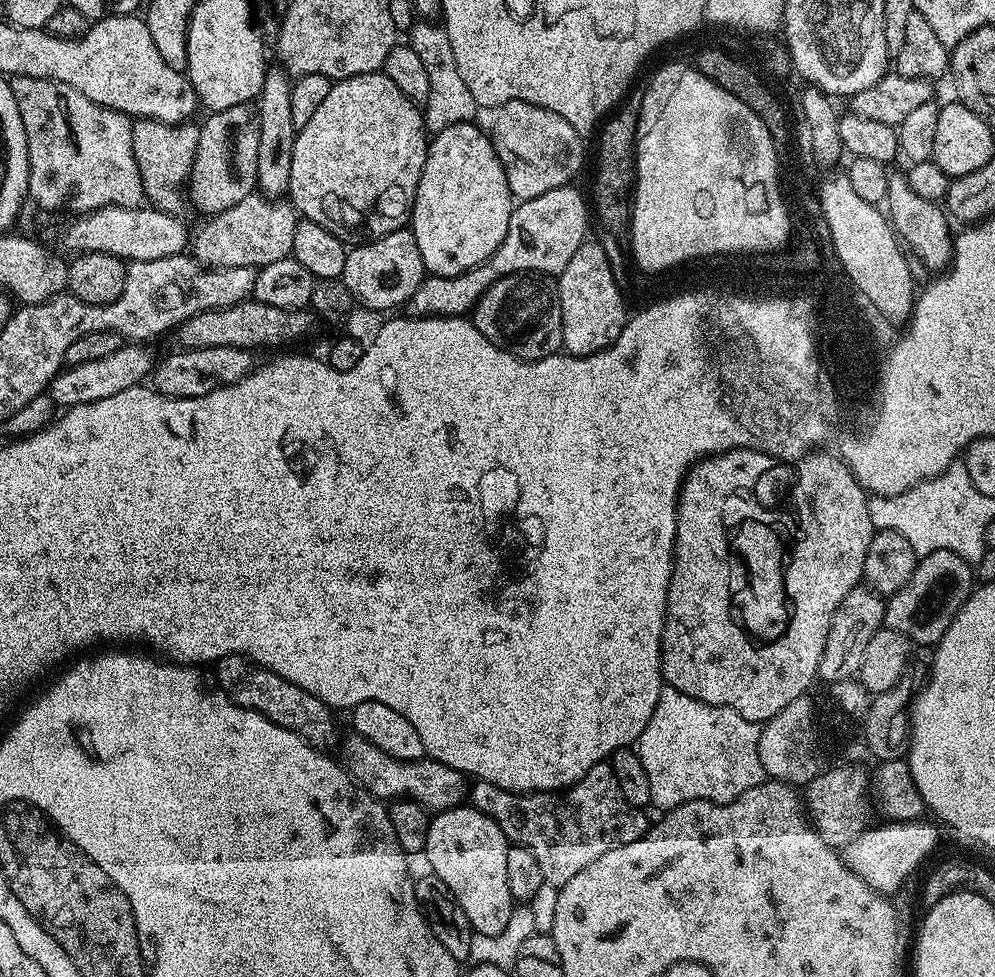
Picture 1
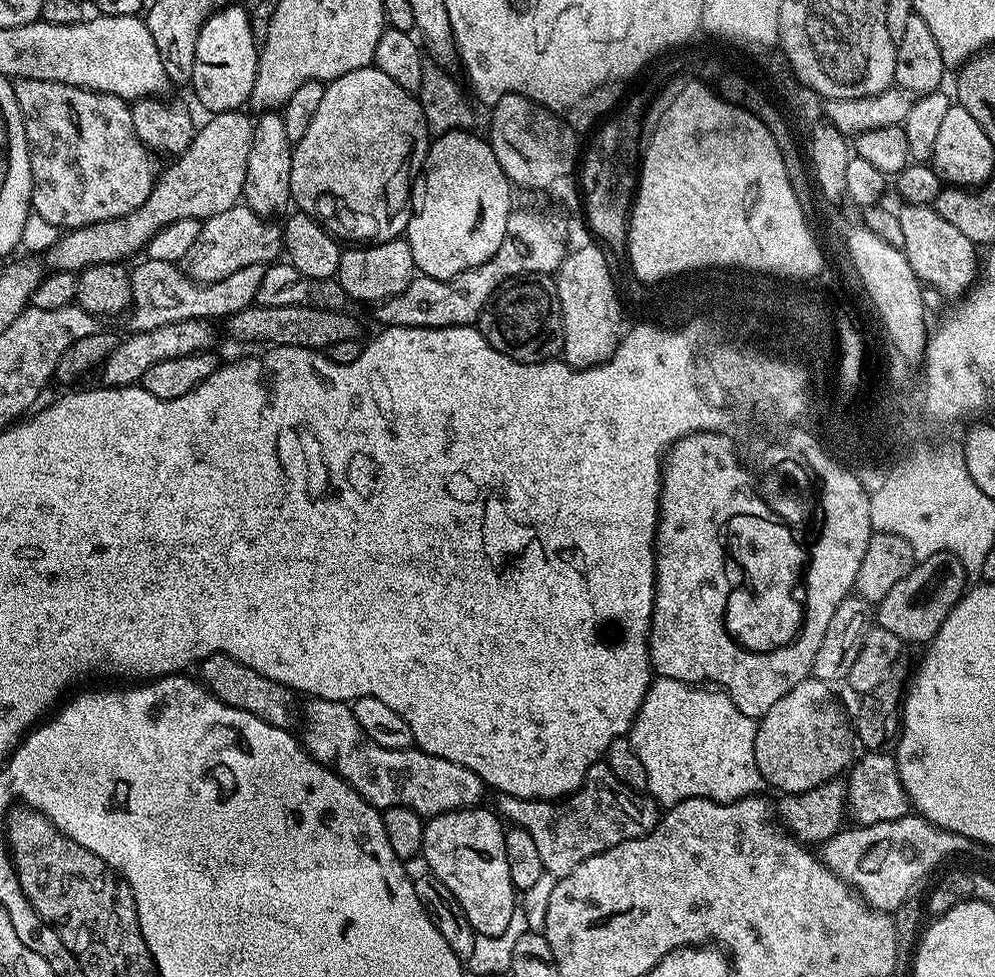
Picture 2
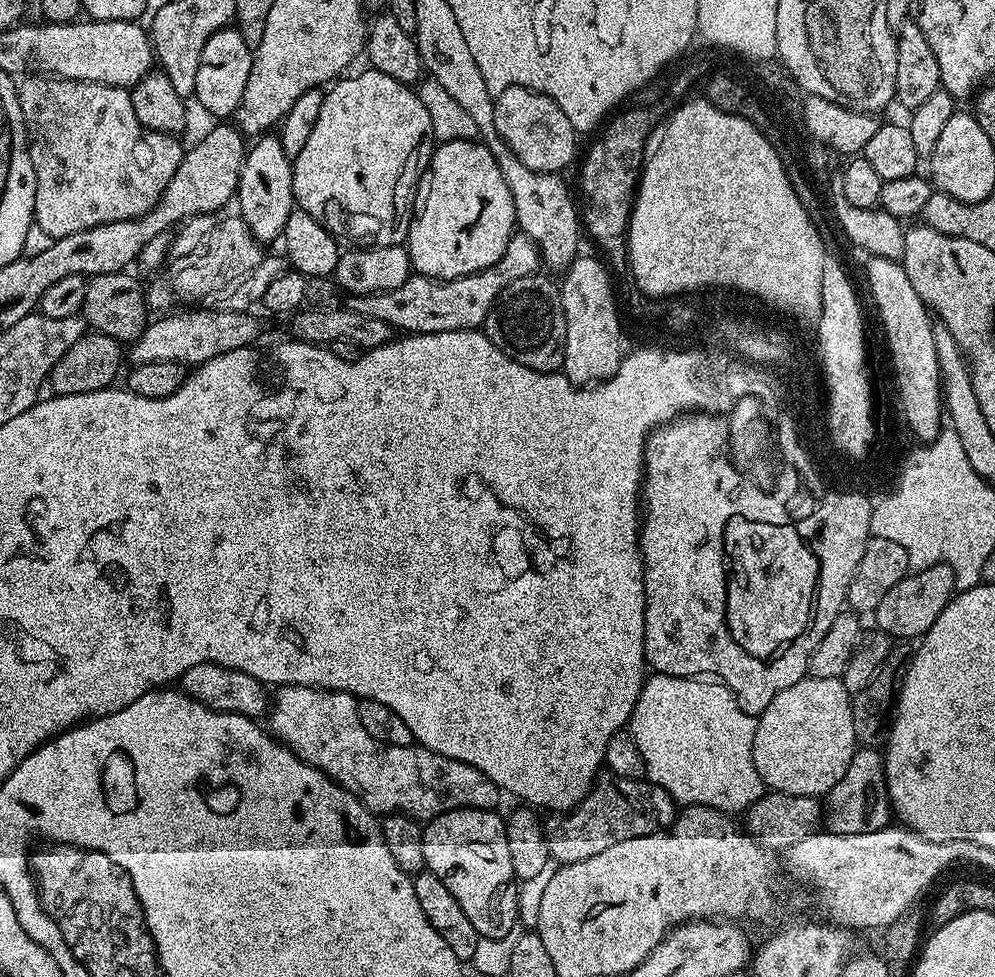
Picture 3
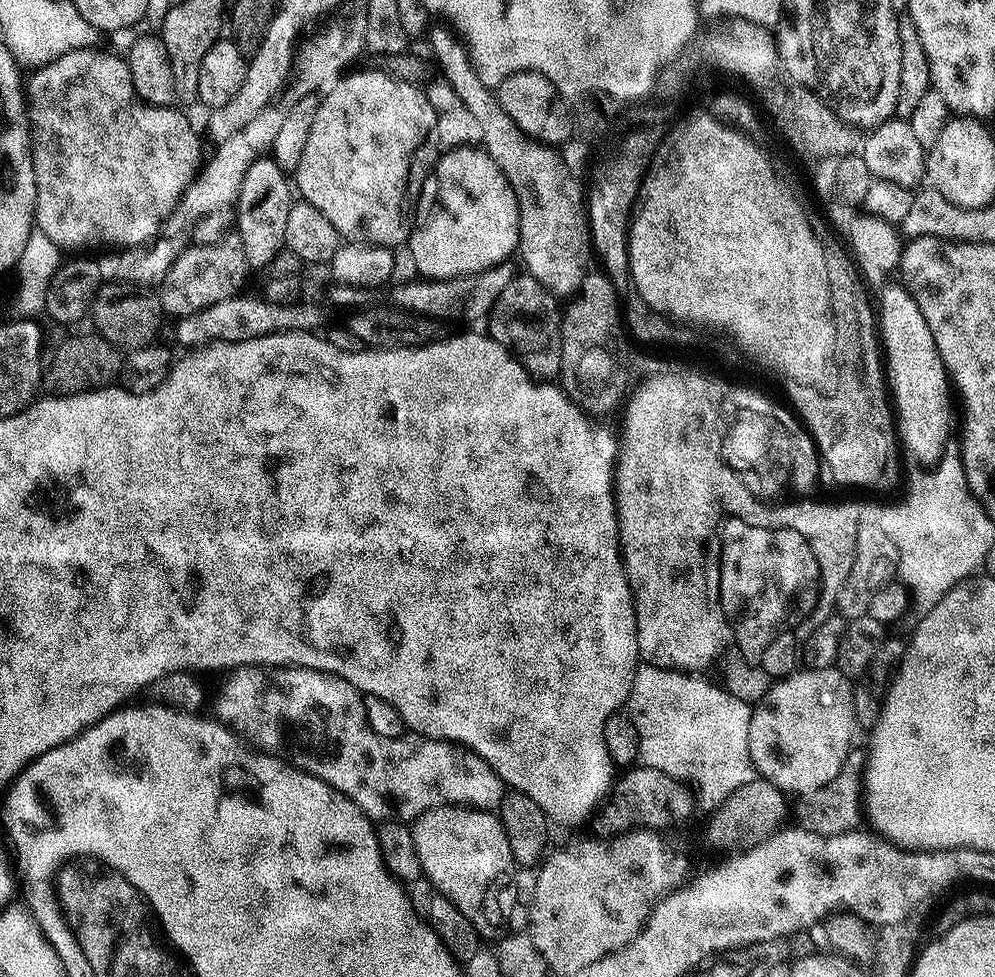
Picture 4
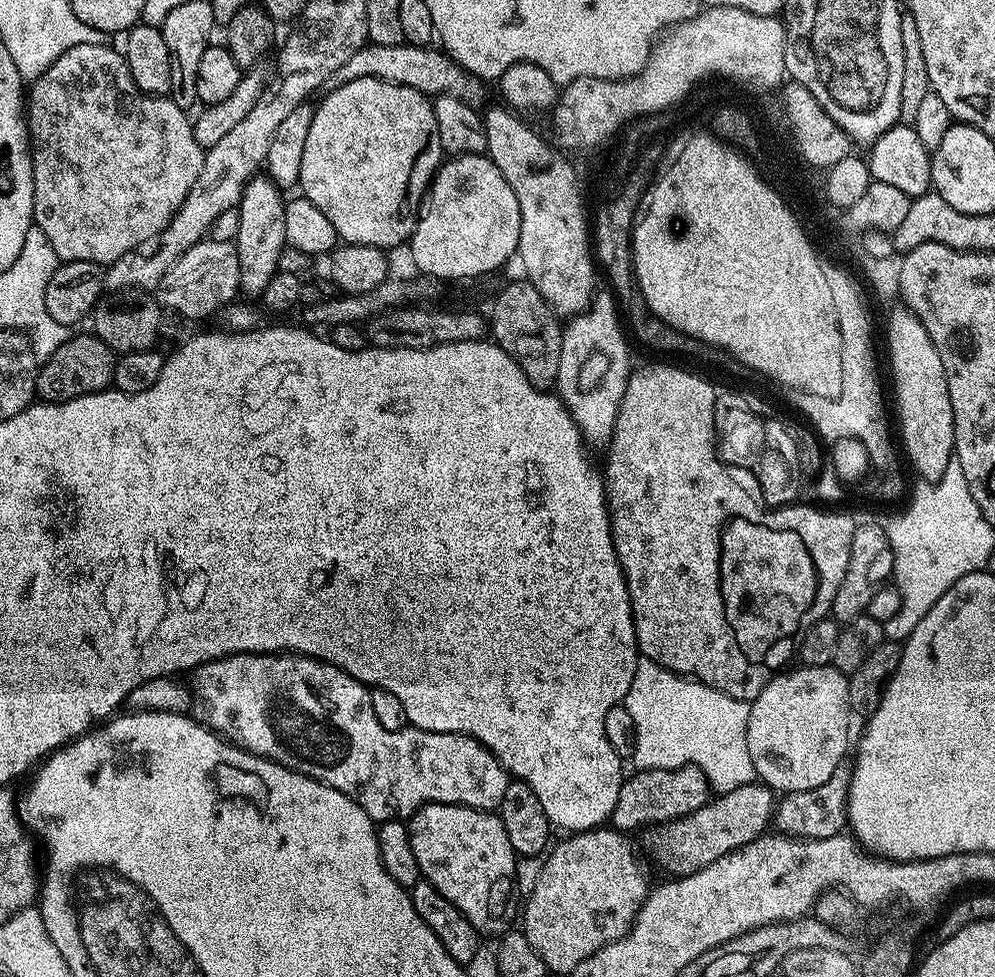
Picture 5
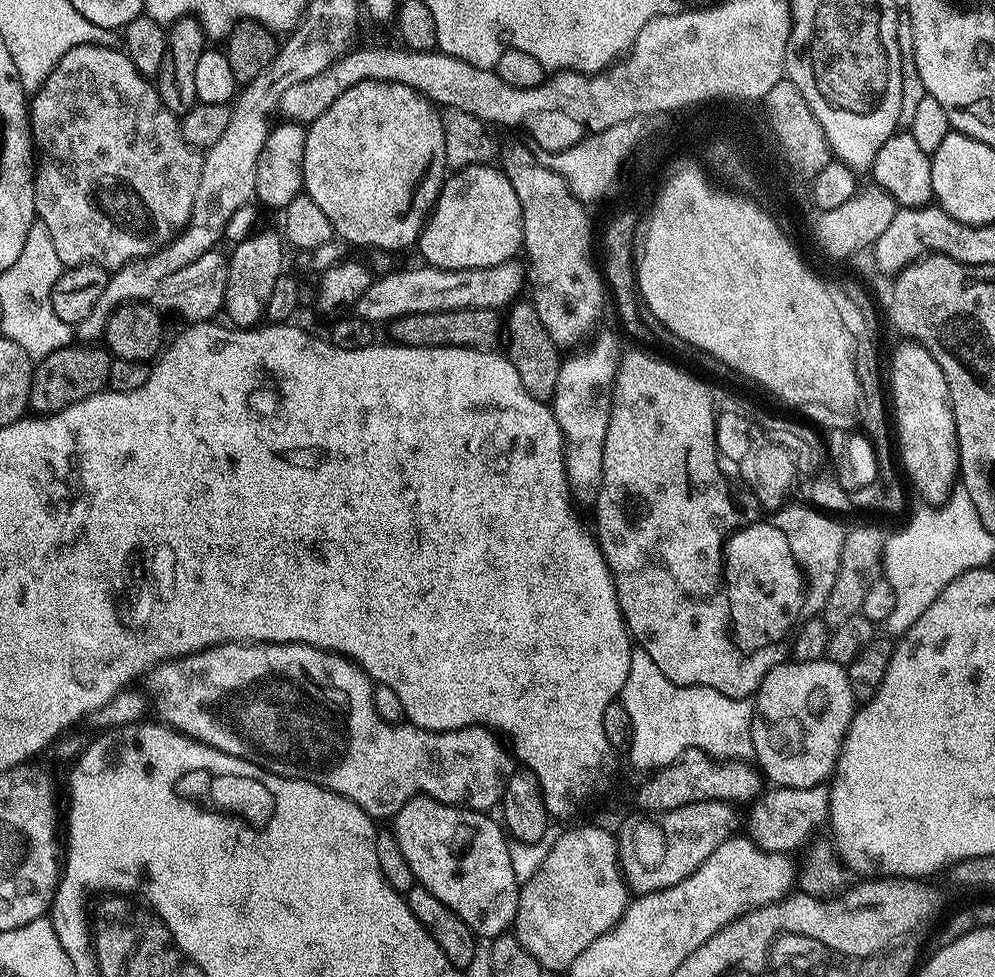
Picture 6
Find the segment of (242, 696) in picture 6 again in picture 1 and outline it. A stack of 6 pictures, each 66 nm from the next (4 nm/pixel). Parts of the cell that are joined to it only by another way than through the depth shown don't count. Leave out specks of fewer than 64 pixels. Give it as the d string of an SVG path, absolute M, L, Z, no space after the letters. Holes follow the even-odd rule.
M348 734L343 737L342 749L344 757L342 763L348 770L348 775L365 788L370 795L385 802L391 802L401 798L407 798L418 802L429 813L444 812L447 808L455 808L461 803L460 800L466 796L466 777L464 773L446 766L442 762L431 758L425 758L419 762L409 762L390 758L378 746L366 742L366 738L355 734Z

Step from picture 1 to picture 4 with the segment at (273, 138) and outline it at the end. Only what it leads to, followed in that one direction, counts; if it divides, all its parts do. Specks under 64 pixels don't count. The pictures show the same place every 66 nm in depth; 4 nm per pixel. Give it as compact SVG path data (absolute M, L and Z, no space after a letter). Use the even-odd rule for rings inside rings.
M265 154L246 170L242 178L240 194L236 198L235 231L242 242L244 253L248 259L249 269L267 269L272 259L284 247L286 234L286 217L290 214L290 206L294 203L294 188L290 183L289 173L284 172L273 160L271 155Z

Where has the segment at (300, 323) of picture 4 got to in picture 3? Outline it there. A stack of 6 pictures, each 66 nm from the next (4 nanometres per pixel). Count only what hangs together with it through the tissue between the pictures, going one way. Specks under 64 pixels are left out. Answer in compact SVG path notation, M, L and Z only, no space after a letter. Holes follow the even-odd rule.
M196 306L194 310L184 310L182 312L168 312L162 318L156 317L149 321L144 328L142 335L131 343L128 350L129 361L133 365L145 364L154 361L174 361L181 366L195 366L204 364L210 358L217 357L218 354L229 352L230 350L240 349L253 345L260 332L259 322L252 316L253 313L230 311L225 308L204 308L208 306Z

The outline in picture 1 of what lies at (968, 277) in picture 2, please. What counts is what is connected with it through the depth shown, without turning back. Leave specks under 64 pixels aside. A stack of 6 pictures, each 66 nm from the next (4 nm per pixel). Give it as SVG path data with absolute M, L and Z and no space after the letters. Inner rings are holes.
M889 171L886 215L897 237L906 245L907 251L913 257L916 255L926 267L944 270L951 265L954 251L954 228L951 228L953 225L945 209L937 201L927 200L914 194L908 181L907 171Z

